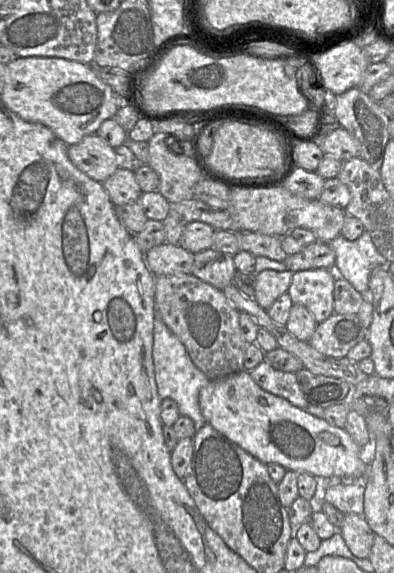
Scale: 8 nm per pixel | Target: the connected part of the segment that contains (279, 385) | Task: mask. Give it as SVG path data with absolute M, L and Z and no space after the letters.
M264 360L249 373L263 390L287 399L296 407L306 409L310 404L294 372L277 370Z

